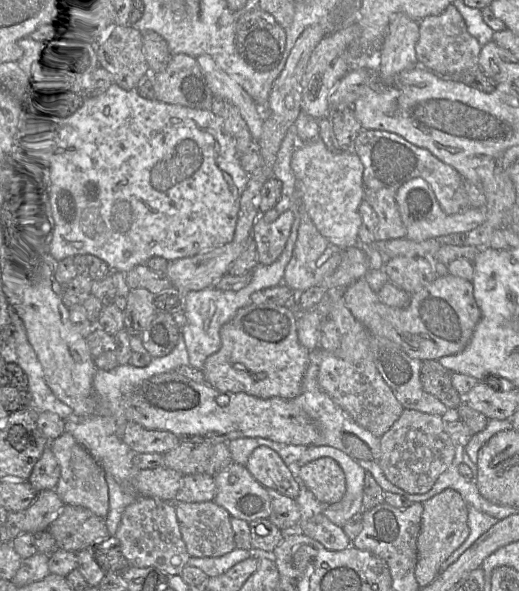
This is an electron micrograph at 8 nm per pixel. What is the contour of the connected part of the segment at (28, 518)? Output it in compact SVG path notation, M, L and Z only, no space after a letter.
M55 489L39 491L34 502L24 511L23 532L35 534L48 529L64 505Z

